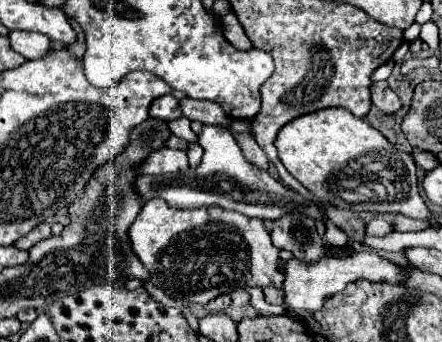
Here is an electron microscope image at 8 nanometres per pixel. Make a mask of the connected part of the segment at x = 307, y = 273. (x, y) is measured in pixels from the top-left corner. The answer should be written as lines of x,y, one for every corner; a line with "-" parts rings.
358,251
352,253
350,257
338,259
338,257
322,257
320,261
304,263
300,259
290,259
284,269
284,293
286,293
286,303
294,309
308,309
308,311
318,311
324,305
324,299
332,293
338,293
345,289
349,282
360,277
368,277
370,281
394,281
396,277
404,277
404,271
396,267
396,263
388,261
386,257
370,251

